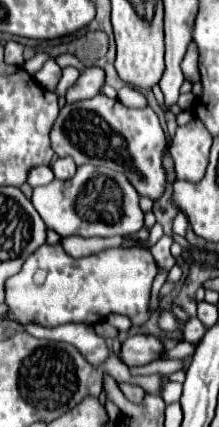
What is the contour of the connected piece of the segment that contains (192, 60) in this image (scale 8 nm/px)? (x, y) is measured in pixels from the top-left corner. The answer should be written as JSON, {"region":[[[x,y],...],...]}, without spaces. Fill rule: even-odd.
{"region":[[[194,42],[190,44],[190,48],[188,48],[188,52],[186,52],[184,60],[182,60],[182,72],[184,72],[184,76],[186,76],[188,82],[192,82],[192,84],[200,82],[200,72],[198,72],[198,48],[196,48]]]}

